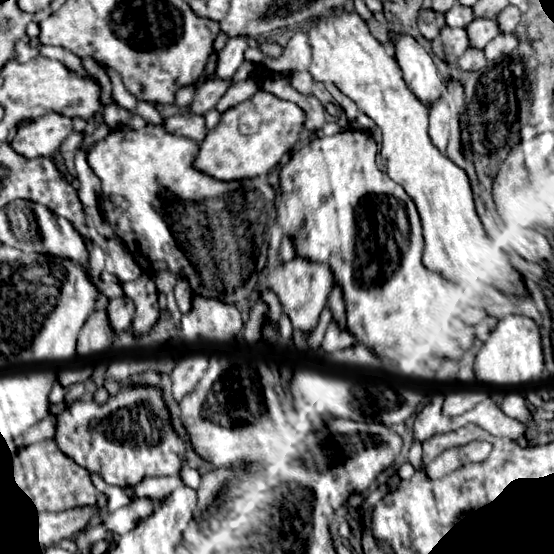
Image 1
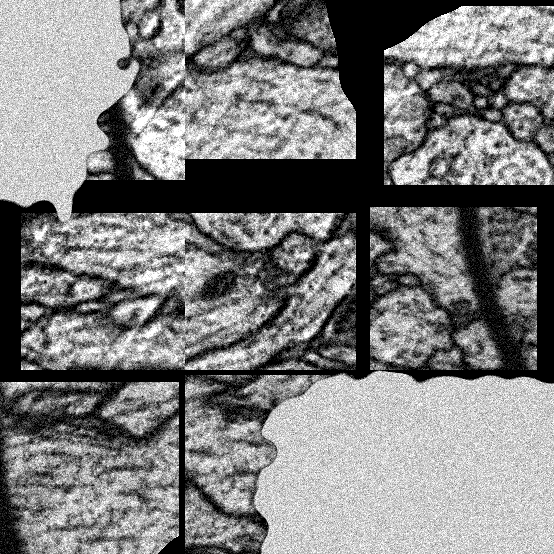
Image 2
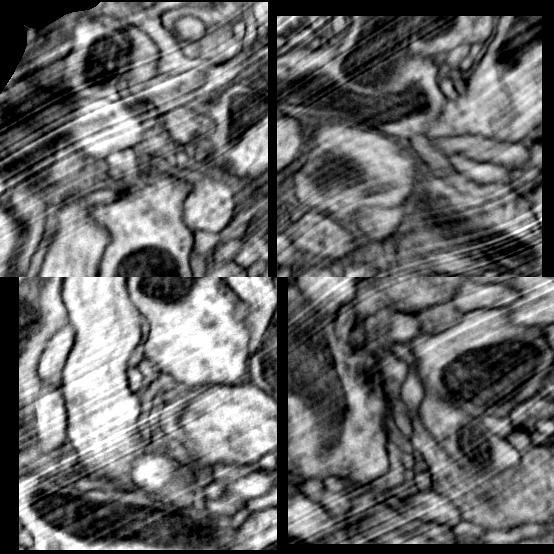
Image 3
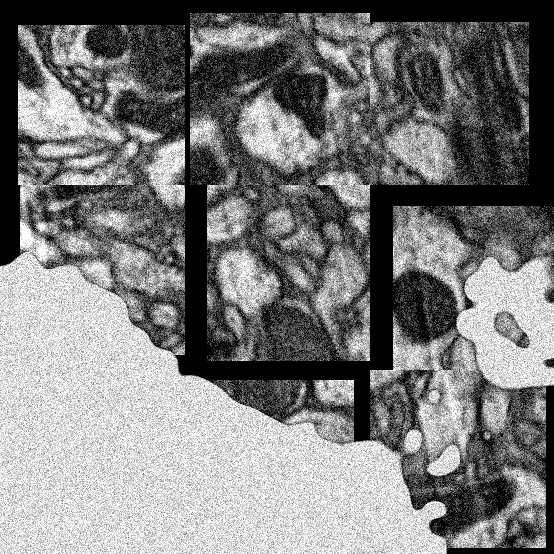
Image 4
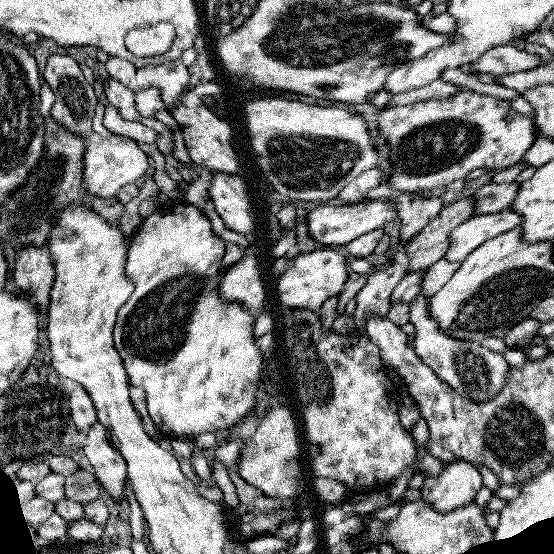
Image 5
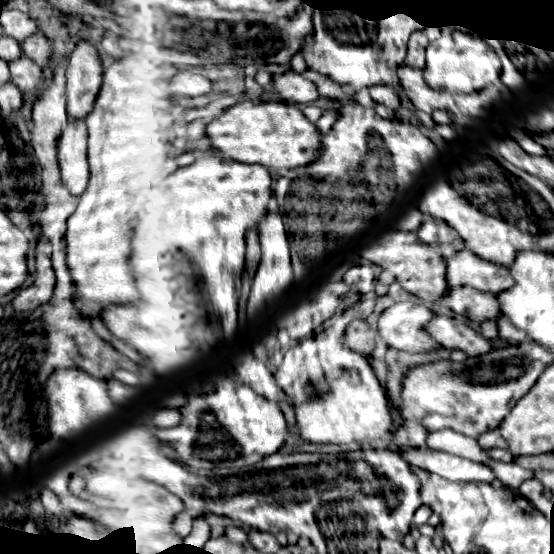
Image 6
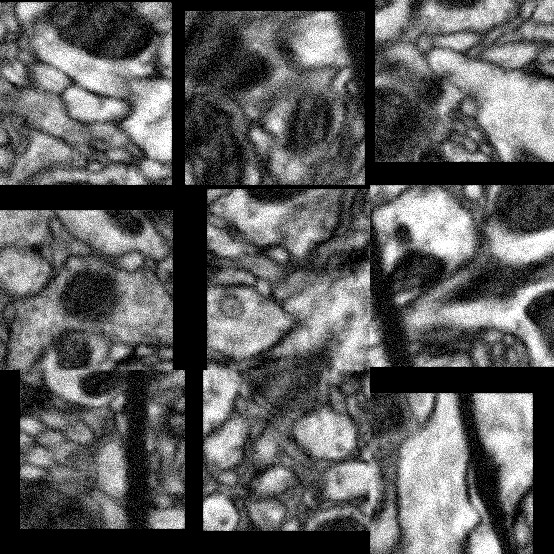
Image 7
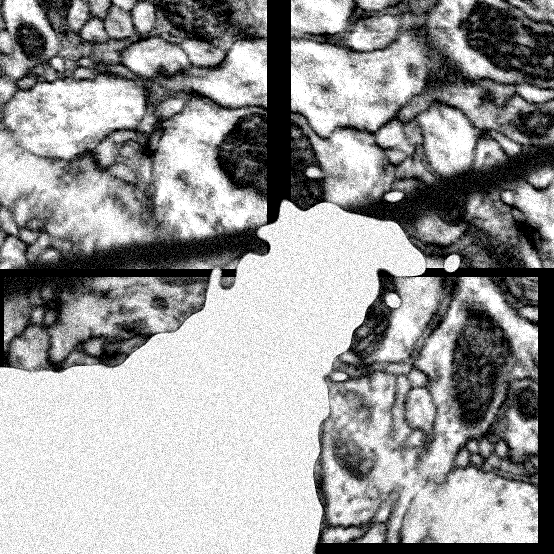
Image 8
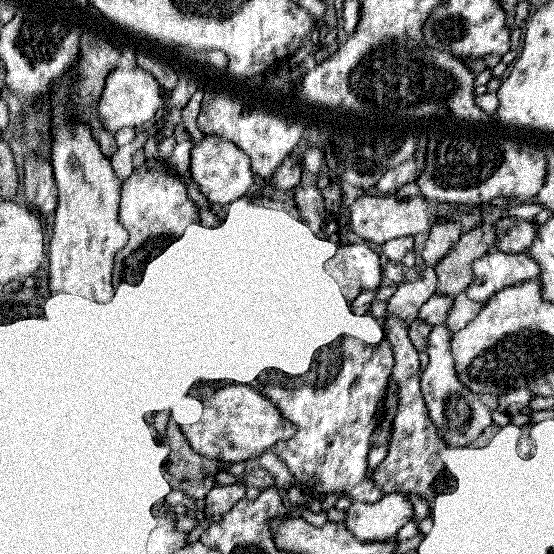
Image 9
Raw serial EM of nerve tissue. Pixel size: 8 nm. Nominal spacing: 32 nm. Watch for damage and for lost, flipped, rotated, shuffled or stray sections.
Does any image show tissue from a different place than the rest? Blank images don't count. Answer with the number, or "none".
2

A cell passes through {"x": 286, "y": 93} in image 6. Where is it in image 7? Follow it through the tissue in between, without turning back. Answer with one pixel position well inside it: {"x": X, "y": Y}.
{"x": 258, "y": 263}

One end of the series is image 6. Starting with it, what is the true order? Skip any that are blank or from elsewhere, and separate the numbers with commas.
6, 3, 4, 1, 7, 5, 9, 8

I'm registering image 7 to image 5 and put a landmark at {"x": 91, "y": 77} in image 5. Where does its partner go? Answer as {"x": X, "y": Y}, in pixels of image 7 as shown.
{"x": 341, "y": 142}

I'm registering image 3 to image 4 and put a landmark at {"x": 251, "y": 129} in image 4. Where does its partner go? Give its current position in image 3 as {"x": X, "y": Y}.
{"x": 284, "y": 145}

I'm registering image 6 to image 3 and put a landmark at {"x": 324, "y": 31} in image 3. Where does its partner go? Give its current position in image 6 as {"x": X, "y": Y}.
{"x": 290, "y": 552}

